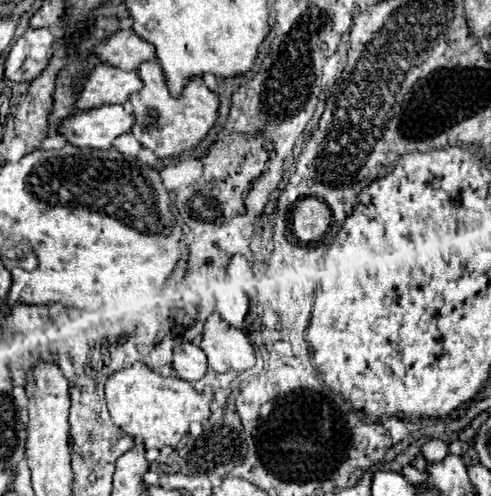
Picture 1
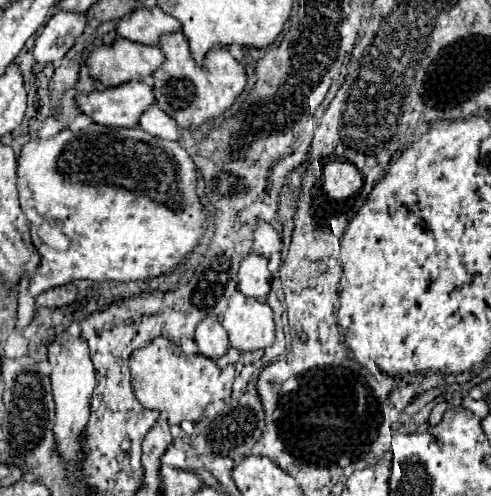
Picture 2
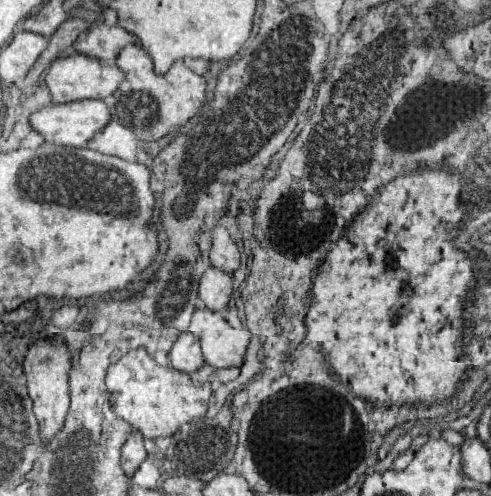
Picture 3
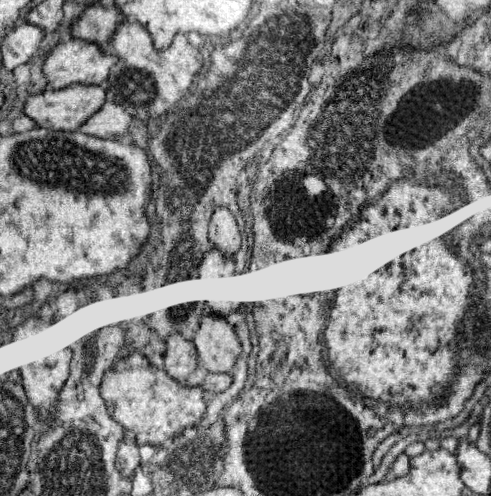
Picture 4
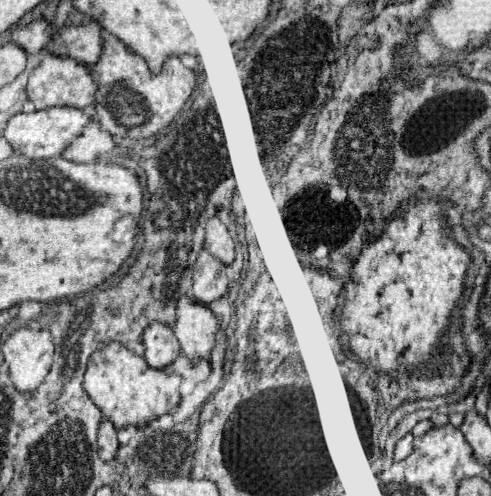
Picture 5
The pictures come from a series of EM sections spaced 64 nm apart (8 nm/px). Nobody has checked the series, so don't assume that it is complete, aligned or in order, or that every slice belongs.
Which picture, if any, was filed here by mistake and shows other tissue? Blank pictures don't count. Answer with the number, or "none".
none

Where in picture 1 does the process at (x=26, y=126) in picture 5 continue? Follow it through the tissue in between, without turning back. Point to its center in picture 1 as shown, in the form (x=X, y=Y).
(x=97, y=128)

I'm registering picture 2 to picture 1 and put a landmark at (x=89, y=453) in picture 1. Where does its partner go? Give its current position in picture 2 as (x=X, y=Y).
(x=114, y=434)

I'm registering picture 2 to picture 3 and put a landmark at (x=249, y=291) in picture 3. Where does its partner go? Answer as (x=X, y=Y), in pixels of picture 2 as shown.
(x=286, y=271)

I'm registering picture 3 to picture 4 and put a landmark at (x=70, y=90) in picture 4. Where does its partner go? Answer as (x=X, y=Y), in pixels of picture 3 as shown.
(x=68, y=104)

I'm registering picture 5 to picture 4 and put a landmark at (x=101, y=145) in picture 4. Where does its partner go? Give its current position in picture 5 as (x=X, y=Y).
(x=92, y=170)

